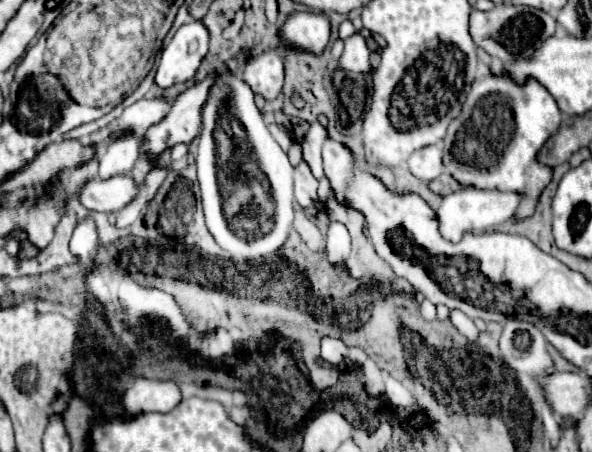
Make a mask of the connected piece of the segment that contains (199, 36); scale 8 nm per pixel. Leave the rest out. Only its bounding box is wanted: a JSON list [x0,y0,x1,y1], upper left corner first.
[154,21,208,89]

